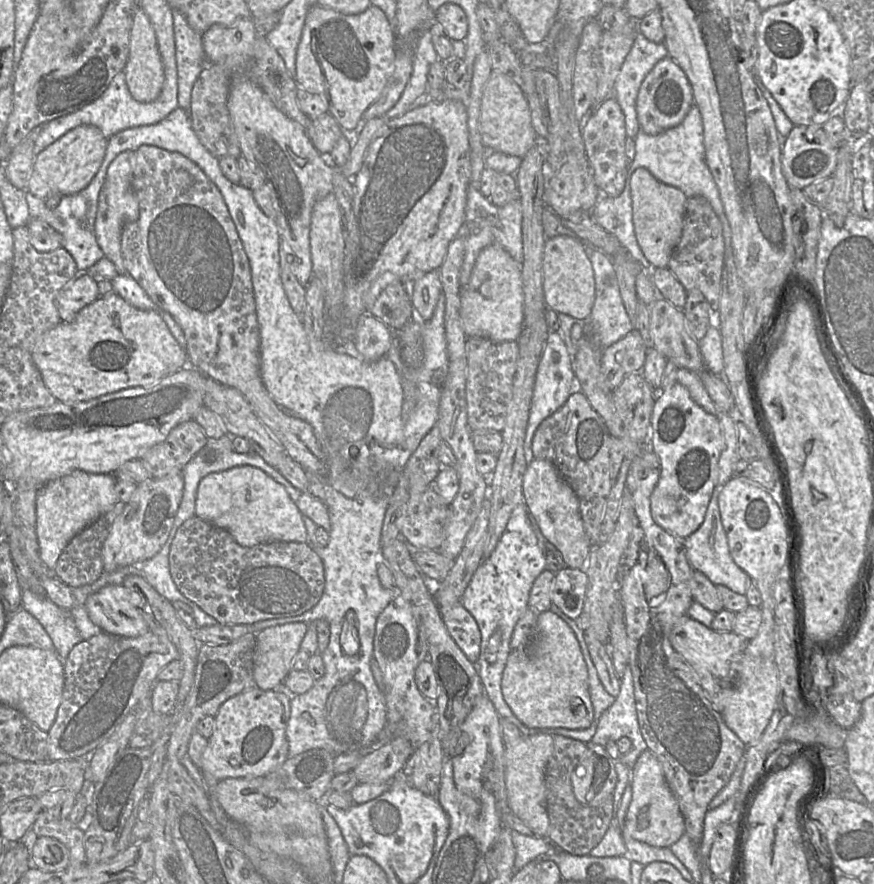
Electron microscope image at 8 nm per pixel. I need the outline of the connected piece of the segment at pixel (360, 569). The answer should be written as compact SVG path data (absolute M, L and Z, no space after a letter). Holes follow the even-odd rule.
M177 107L175 110L173 110L166 118L161 120L160 122L152 125L144 125L144 126L138 126L138 127L133 127L133 128L128 128L125 130L122 130L118 132L117 134L111 136L108 139L107 143L107 148L106 148L106 153L105 157L99 167L99 170L97 171L96 175L92 179L92 181L85 187L82 191L76 194L72 195L64 195L61 196L60 202L58 205L50 210L45 203L45 200L37 198L33 196L29 192L25 192L25 199L28 204L28 211L29 211L29 216L31 218L39 218L43 220L44 222L48 223L51 228L53 228L56 232L58 232L62 236L62 241L61 241L61 246L66 249L66 251L72 256L76 263L76 267L78 270L78 273L86 273L97 261L100 259L104 258L105 255L103 251L101 250L100 246L97 243L95 233L94 233L94 224L95 224L95 219L96 219L96 214L98 210L98 198L99 198L99 193L102 188L102 185L105 181L105 176L107 173L107 169L111 162L122 152L124 151L135 151L142 145L152 145L156 146L162 149L165 149L167 151L171 152L178 152L185 156L186 158L190 159L192 162L194 162L205 174L206 176L217 186L217 188L220 190L224 201L227 205L227 208L229 210L229 213L231 215L231 218L236 226L237 232L239 234L239 237L243 243L244 250L247 254L247 257L249 259L249 264L250 264L250 269L251 269L251 278L252 278L252 284L253 284L253 291L254 291L254 299L255 299L255 305L256 305L256 314L257 314L257 321L259 325L259 332L260 332L260 374L261 374L261 379L262 382L268 391L269 395L271 398L275 401L275 403L282 408L285 411L288 411L295 415L296 417L306 421L309 423L314 431L314 434L325 454L326 457L326 474L322 476L326 476L327 479L327 484L329 486L329 491L326 494L326 499L325 499L325 506L328 509L329 517L330 517L330 522L331 522L331 529L330 529L330 537L329 537L329 542L325 547L320 547L318 544L314 544L312 549L314 552L319 556L319 558L322 560L323 566L324 566L324 575L325 575L325 586L323 590L323 594L319 600L319 602L310 610L307 612L298 615L298 616L293 616L293 617L286 617L286 618L276 618L276 619L269 619L269 620L263 620L260 622L256 622L251 625L251 633L257 634L263 629L277 626L277 625L283 625L287 623L294 623L294 622L303 622L306 624L309 623L314 623L317 620L320 619L325 619L330 626L330 639L329 643L327 645L327 648L321 653L322 660L324 662L325 666L325 673L324 675L316 680L313 684L313 686L306 691L303 694L298 694L298 695L291 695L290 696L290 716L287 722L286 726L286 739L288 742L288 756L293 757L298 754L301 754L305 751L312 750L312 749L325 749L327 751L330 751L335 754L343 754L345 752L351 751L351 750L356 750L356 749L368 749L368 750L373 750L379 746L374 745L374 741L376 741L381 734L383 733L383 729L386 725L386 703L385 703L385 696L384 692L377 683L375 682L375 679L373 677L371 668L370 668L370 662L373 658L373 642L374 642L374 635L375 635L375 626L376 626L376 621L378 616L381 614L381 612L387 607L387 605L397 596L398 592L395 588L387 589L384 588L378 578L377 574L377 568L380 562L382 562L382 547L381 547L381 530L382 530L382 525L383 521L385 518L385 514L387 511L387 507L389 504L389 498L392 495L392 492L395 488L392 488L392 486L386 486L385 479L387 476L392 471L402 471L402 469L405 467L409 457L411 454L415 451L415 449L418 447L419 443L421 440L424 438L424 436L436 425L437 418L438 418L438 409L439 409L439 402L440 402L440 397L441 397L441 392L443 389L443 385L448 373L448 352L447 352L447 341L446 341L446 335L445 335L445 308L446 308L446 298L445 294L442 292L439 296L437 305L435 307L434 313L432 317L422 323L422 329L421 329L421 335L422 335L422 340L423 340L423 348L424 348L424 361L423 364L421 365L420 368L414 369L411 367L408 367L405 365L400 357L400 352L399 348L396 343L396 339L393 338L392 341L392 346L389 349L389 351L386 353L386 355L382 358L380 358L377 361L370 362L362 357L358 356L354 351L351 350L351 344L346 345L345 347L333 347L329 343L326 342L325 339L318 339L318 338L309 338L308 334L306 333L301 317L299 314L297 314L293 308L291 307L289 300L287 298L287 295L285 293L282 279L281 279L281 272L280 272L280 243L281 243L281 236L280 236L280 231L279 227L277 225L276 220L269 218L266 216L263 211L259 208L257 205L252 191L245 188L241 184L234 184L230 180L228 180L222 173L221 168L219 166L219 159L212 155L200 142L199 138L197 137L195 131L193 130L191 119L189 112L187 110L182 109L181 107ZM348 611L352 611L355 613L356 616L356 626L355 629L357 630L357 641L356 646L354 649L345 649L344 645L346 642L346 635L347 633L350 632L353 627L350 628L349 623L345 620L345 615Z

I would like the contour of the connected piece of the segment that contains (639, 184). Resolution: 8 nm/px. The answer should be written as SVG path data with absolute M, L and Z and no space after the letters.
M638 168L632 173L630 191L637 242L654 267L668 267L670 257L681 238L688 198L680 189L660 182L645 168Z

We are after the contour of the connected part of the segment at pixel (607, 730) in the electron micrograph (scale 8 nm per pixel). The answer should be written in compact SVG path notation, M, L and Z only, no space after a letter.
M630 665L626 667L621 678L620 691L614 703L605 710L595 731L606 736L607 742L617 742L622 737L631 740L632 746L627 754L619 755L614 762L621 762L632 768L639 755L648 749L639 728L634 696L633 675Z

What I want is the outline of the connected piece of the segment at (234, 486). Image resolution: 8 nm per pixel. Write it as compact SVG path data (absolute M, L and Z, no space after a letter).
M251 465L212 472L202 478L196 493L195 516L228 531L243 547L276 541L306 543L307 540L303 515L296 502L281 484Z

